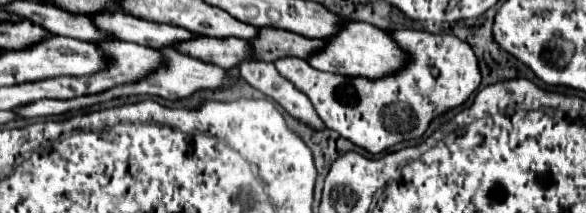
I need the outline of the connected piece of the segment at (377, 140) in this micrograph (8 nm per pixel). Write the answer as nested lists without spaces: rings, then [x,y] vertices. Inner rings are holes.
[[[397,30],[393,32],[393,38],[413,54],[413,66],[401,70],[397,78],[365,82],[365,78],[321,74],[299,58],[281,58],[275,62],[275,68],[311,100],[315,112],[329,130],[335,130],[369,154],[381,154],[399,142],[421,138],[431,120],[465,104],[481,84],[477,56],[473,54],[473,48],[457,36]]]

